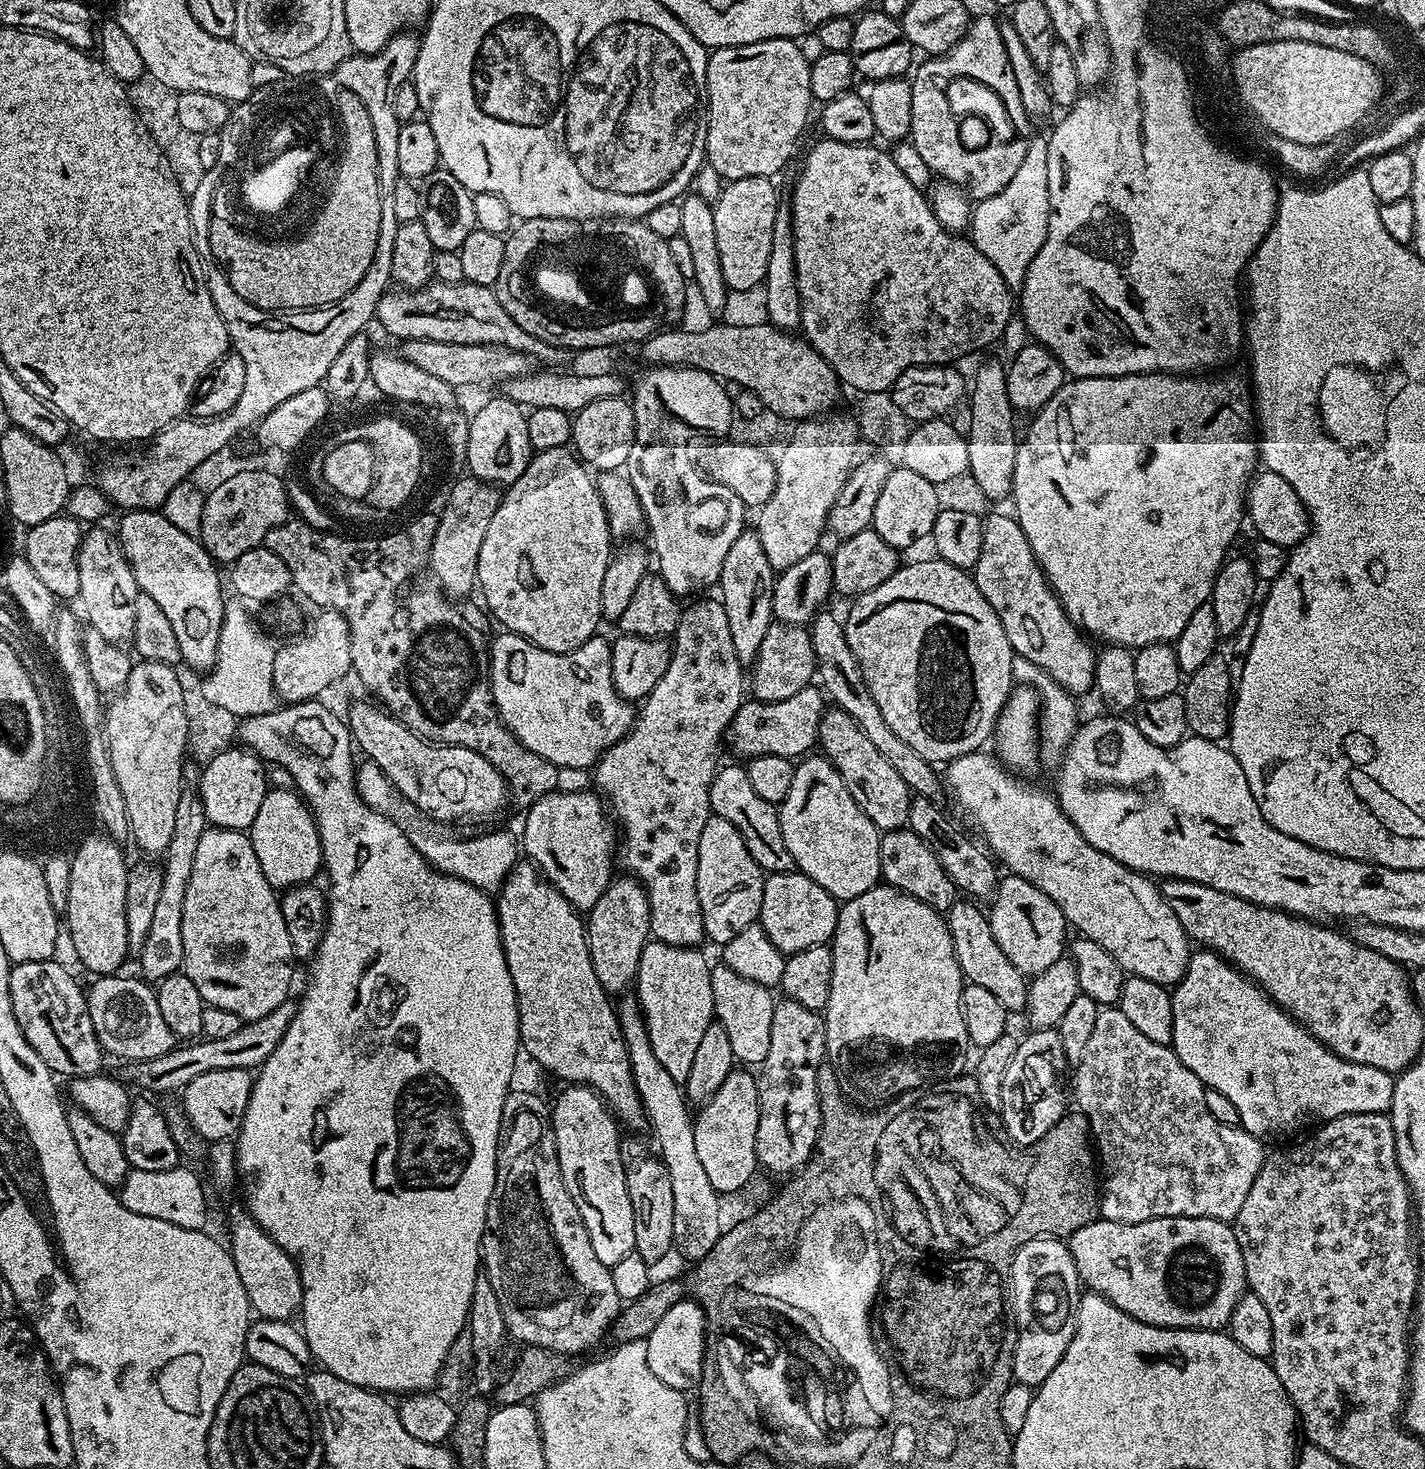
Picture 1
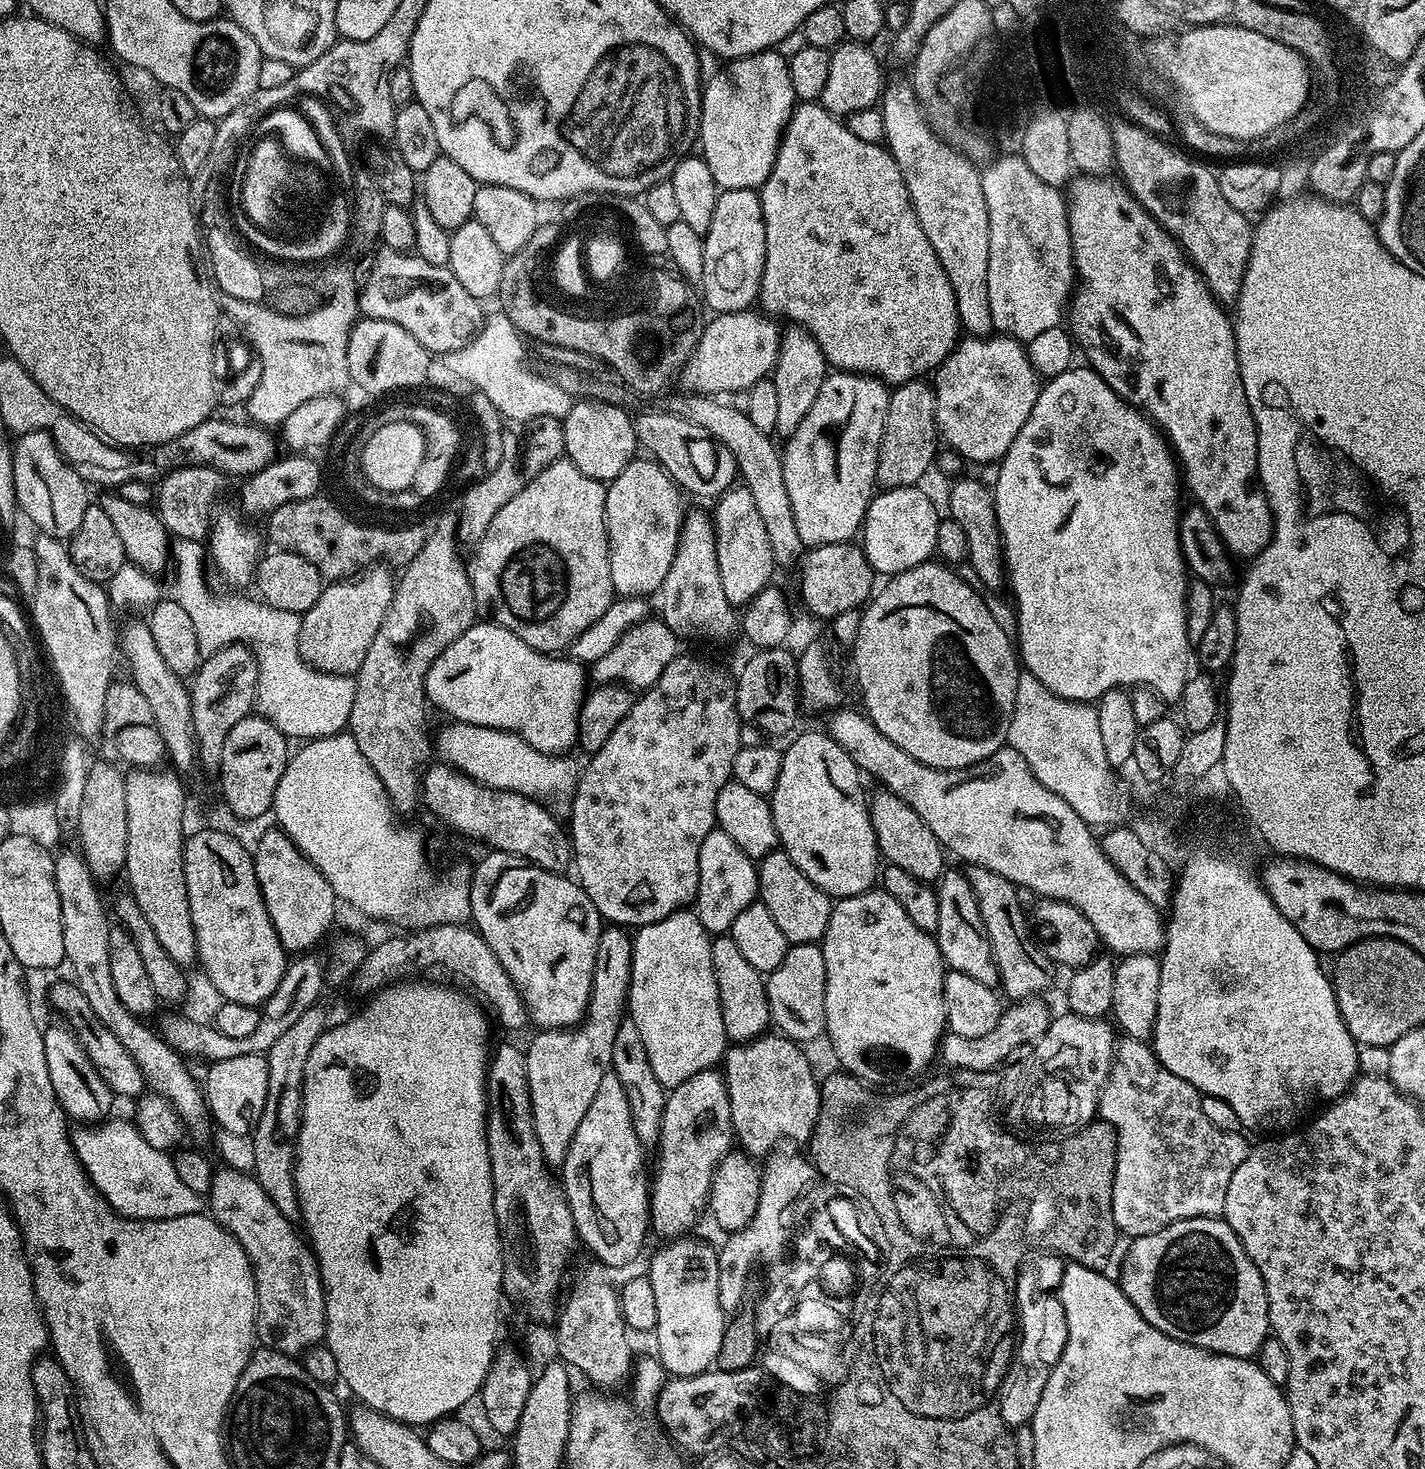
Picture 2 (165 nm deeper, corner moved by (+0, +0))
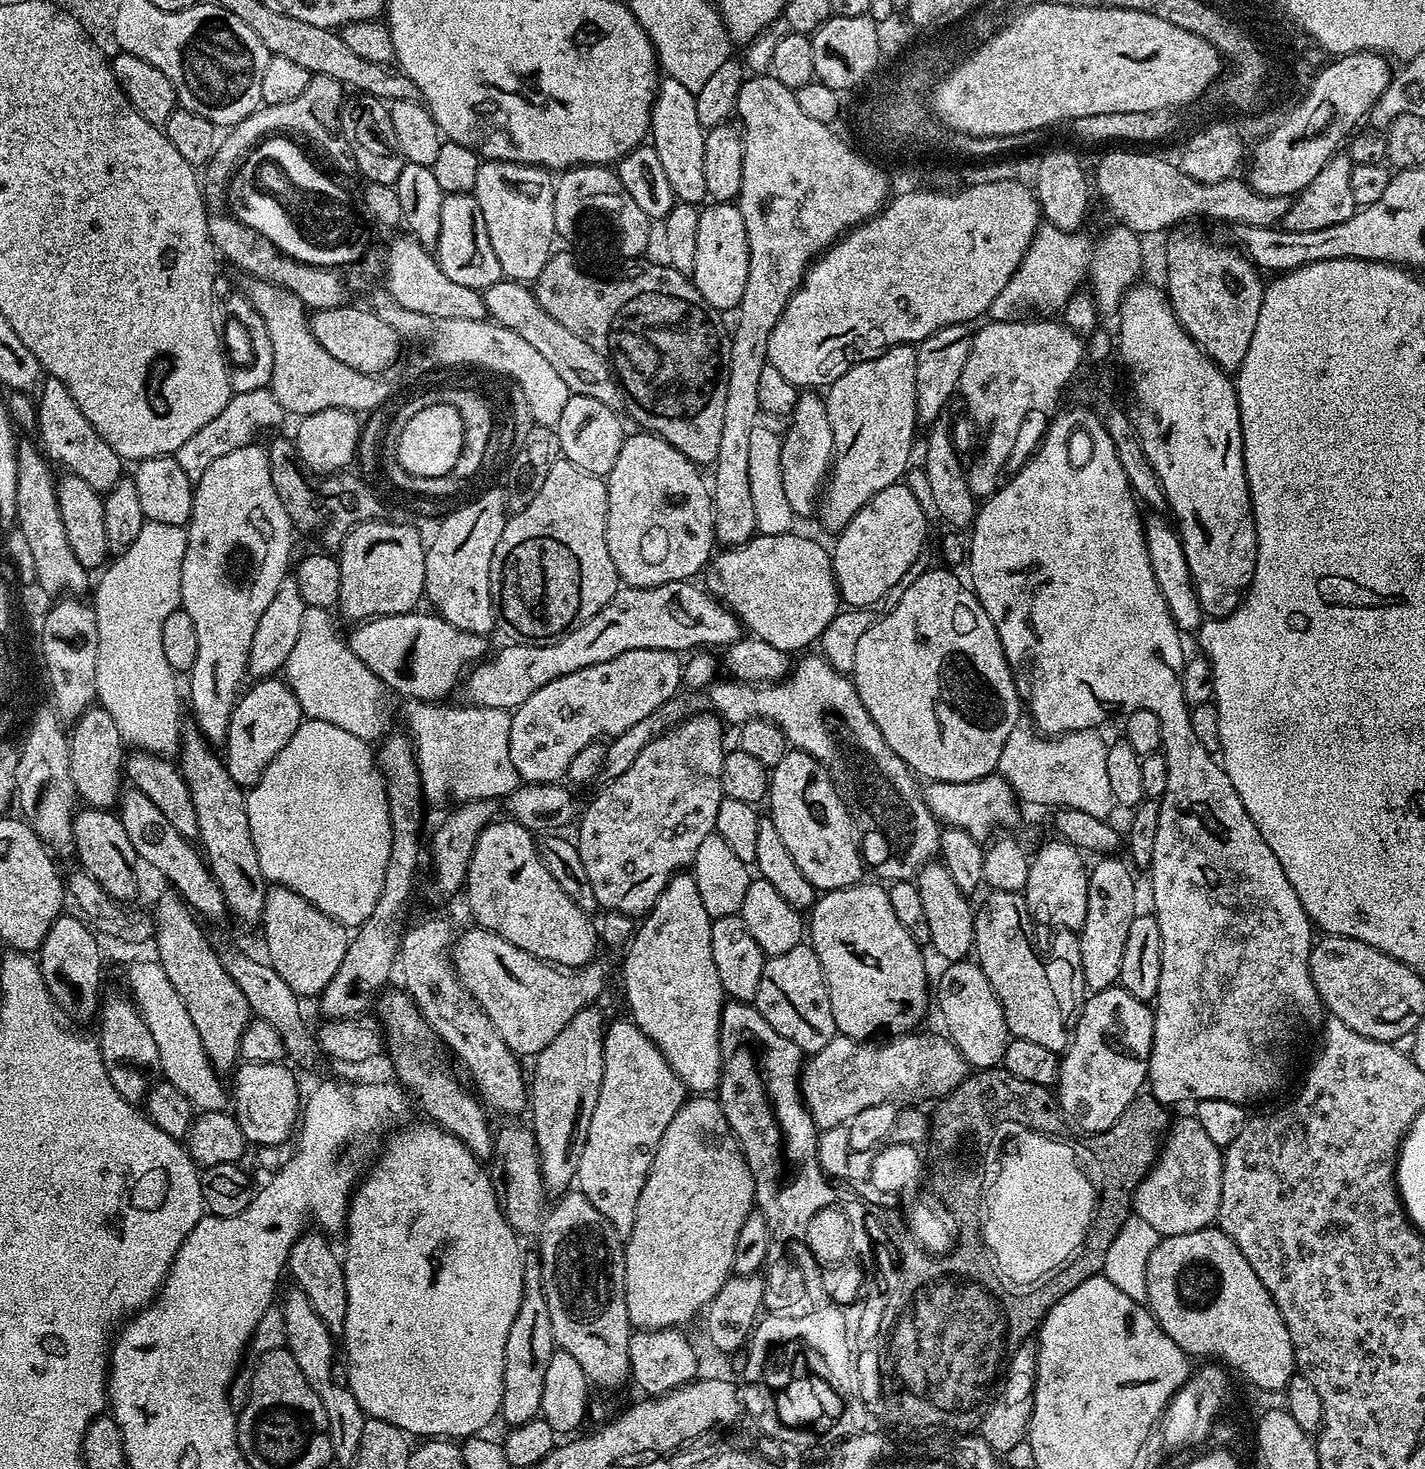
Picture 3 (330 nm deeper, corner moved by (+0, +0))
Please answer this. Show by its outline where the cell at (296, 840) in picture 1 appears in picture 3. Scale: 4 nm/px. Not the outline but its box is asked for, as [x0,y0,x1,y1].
[263,886,349,998]

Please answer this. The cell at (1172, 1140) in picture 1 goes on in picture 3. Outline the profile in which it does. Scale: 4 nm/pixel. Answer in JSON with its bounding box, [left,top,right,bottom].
[1132,1114,1224,1238]

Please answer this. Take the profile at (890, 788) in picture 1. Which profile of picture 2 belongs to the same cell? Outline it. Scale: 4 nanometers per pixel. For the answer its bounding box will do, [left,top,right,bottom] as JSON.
[868,790,946,882]

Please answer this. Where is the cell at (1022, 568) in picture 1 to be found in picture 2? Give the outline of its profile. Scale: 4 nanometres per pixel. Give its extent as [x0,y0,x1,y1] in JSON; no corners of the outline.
[947,480,1006,590]

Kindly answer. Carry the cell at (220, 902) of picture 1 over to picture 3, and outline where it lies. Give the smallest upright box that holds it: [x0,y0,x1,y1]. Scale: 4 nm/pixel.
[118,787,226,920]

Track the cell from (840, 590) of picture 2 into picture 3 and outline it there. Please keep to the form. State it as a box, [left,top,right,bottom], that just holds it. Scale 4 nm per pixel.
[706,531,842,654]

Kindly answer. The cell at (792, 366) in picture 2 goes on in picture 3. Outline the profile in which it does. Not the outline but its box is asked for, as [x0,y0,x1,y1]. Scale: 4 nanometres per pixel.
[780,390,834,517]

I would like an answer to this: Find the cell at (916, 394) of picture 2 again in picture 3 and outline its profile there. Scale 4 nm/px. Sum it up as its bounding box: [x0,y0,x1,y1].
[916,324,973,422]

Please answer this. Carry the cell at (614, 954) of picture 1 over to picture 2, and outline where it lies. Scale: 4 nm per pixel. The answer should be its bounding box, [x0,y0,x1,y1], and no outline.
[524,926,632,1166]

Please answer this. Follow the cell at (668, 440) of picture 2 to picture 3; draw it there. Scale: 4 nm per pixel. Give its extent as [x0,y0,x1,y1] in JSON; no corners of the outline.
[482,278,621,409]

